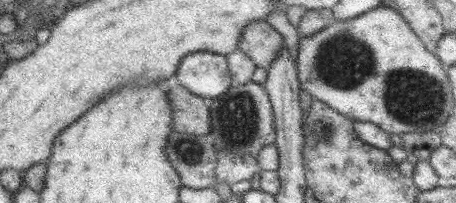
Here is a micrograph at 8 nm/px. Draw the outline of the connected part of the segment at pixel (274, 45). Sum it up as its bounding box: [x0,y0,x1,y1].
[237,20,286,69]

